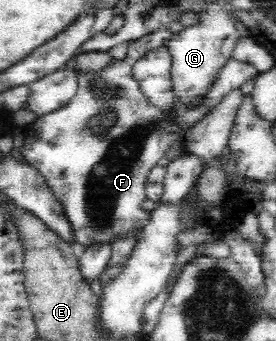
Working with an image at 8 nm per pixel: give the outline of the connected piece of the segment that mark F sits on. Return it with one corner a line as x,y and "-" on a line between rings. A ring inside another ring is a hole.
162,28
132,41
124,58
112,58
112,62
95,74
76,70
74,98
66,106
37,117
33,123
19,130
23,133
24,145
16,157
44,175
48,188
52,188
52,193
64,205
75,242
86,247
98,243
111,244
120,233
140,229
136,234
137,243
150,218
150,212
144,211
141,205
148,199
144,185
150,169
164,158
173,143
182,143
183,133
199,123
226,93
240,89
244,82
259,75
253,65
228,60
216,74
216,82
204,96
204,102
187,108
176,100
174,114
166,114
145,98
131,70
133,64
147,52
160,46
166,47
172,35
168,29
-
96,78
117,93
111,97
98,97
90,87
-
107,109
114,111
114,124
102,134
89,130
87,122

